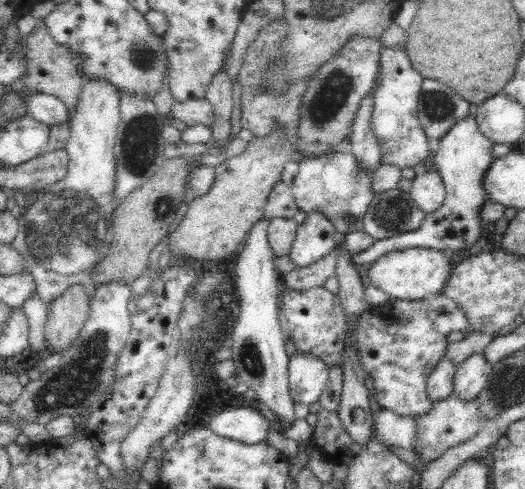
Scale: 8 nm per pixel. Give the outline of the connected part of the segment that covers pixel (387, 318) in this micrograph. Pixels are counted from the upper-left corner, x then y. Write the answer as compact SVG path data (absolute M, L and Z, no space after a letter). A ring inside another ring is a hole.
M439 293L430 296L430 300L396 300L390 298L381 305L368 304L357 321L358 349L361 364L365 373L370 373L374 379L375 396L383 408L389 408L399 414L419 416L431 411L433 402L427 394L427 378L435 364L445 357L447 335L450 331L461 331L465 337L471 336L471 322L467 312L447 294Z

